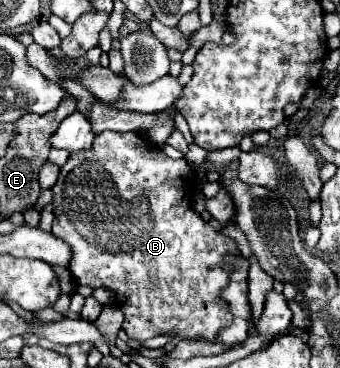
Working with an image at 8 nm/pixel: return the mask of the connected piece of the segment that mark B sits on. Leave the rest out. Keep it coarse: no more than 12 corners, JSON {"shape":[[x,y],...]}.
{"shape":[[103,131],[53,187],[79,285],[135,341],[215,341],[237,241],[195,169]]}

